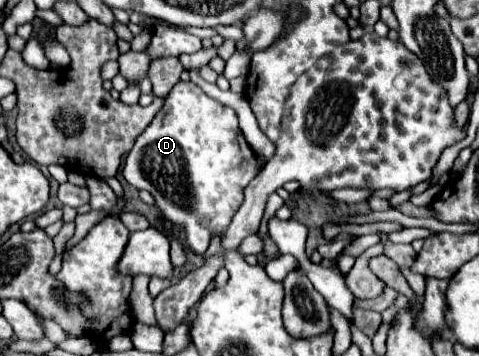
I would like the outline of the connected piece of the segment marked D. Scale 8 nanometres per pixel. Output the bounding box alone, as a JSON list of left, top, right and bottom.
[123,80,257,254]

